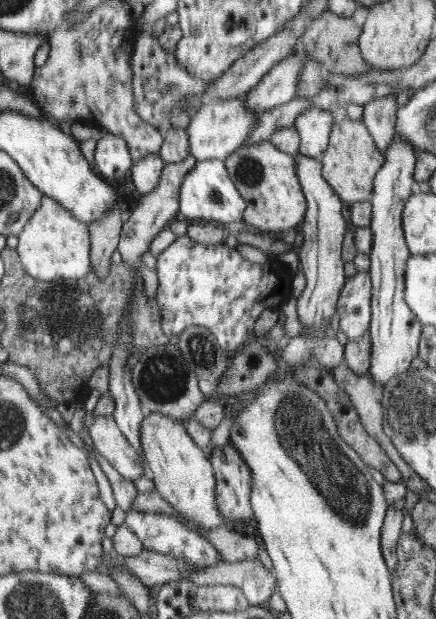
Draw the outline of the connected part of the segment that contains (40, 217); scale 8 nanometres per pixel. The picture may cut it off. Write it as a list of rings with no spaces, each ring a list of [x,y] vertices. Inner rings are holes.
[[[44,196],[39,210],[29,219],[27,226],[18,235],[17,253],[25,275],[43,282],[57,279],[80,280],[89,273],[89,230],[64,205]]]

